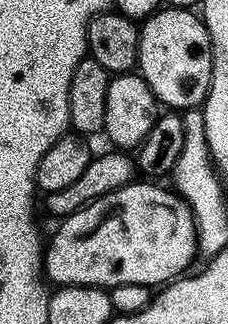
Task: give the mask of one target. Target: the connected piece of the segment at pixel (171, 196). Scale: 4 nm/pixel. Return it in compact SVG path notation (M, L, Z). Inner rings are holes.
M135 180L130 183L128 186L121 186L119 190L116 192L112 192L108 196L100 196L99 198L96 199L94 202L90 202L88 205L86 205L84 208L80 208L76 212L72 212L67 218L61 219L57 223L58 226L58 231L55 232L54 234L54 239L47 241L44 246L44 274L47 279L51 283L54 281L53 285L55 287L60 287L60 286L96 286L99 288L109 288L111 286L119 286L120 284L140 284L141 286L148 286L151 288L158 288L161 287L163 284L169 283L171 280L177 279L179 276L185 275L187 271L191 269L190 266L190 261L193 260L193 258L196 258L196 255L198 254L198 229L196 228L196 224L194 223L194 214L193 212L190 211L188 208L188 204L185 202L184 199L181 198L179 194L177 194L173 189L167 188L165 190L164 187L158 186L162 184L155 184L153 181L150 180Z

